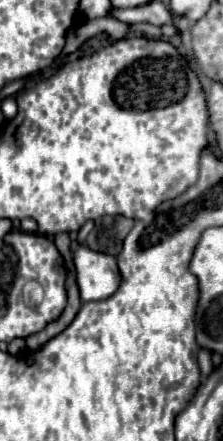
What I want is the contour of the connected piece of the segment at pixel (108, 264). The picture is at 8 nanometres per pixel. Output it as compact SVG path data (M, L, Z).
M78 246L78 250L74 252L74 266L80 298L84 302L104 300L116 292L120 284L120 272L114 256Z

